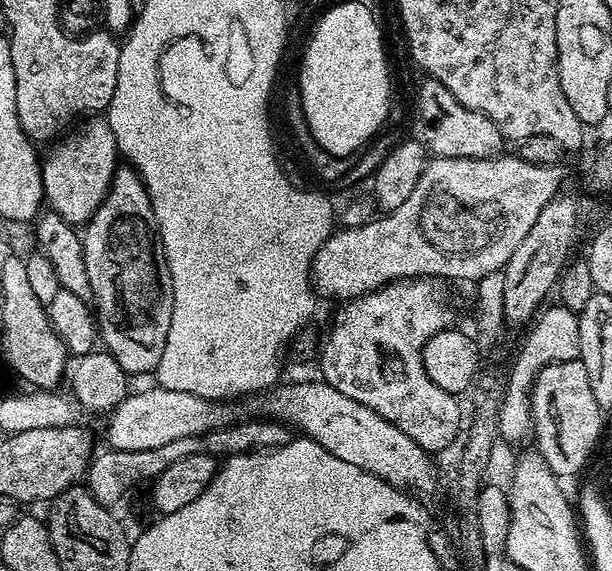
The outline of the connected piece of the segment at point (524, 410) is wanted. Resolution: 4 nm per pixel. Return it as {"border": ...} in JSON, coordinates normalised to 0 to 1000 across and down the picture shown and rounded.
{"border":[[[913,532],[902,534],[884,541],[868,569],[861,573],[861,578],[864,576],[863,587],[858,588],[856,601],[851,602],[850,615],[845,616],[843,629],[837,634],[837,650],[830,655],[830,671],[820,676],[812,750],[815,765],[822,772],[850,774],[861,760],[864,765],[871,758],[868,688],[869,669],[874,665],[879,650],[907,634],[946,629],[946,548]]]}

